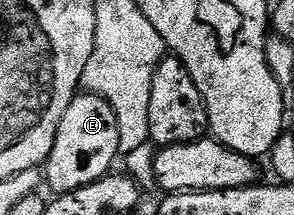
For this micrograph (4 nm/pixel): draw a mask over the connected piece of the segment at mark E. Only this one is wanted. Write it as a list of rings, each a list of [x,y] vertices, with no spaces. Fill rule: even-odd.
[[[92,94],[74,96],[71,106],[59,122],[55,146],[43,165],[43,180],[53,194],[74,192],[110,175],[112,166],[119,159],[119,126],[115,110],[103,99]]]

